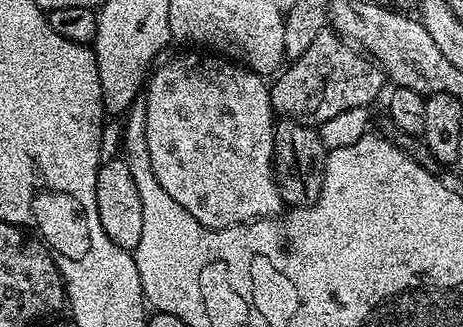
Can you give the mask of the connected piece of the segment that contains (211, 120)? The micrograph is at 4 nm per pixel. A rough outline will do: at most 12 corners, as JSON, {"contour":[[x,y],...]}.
{"contour":[[217,54],[145,85],[152,174],[206,228],[277,217],[267,81]]}

